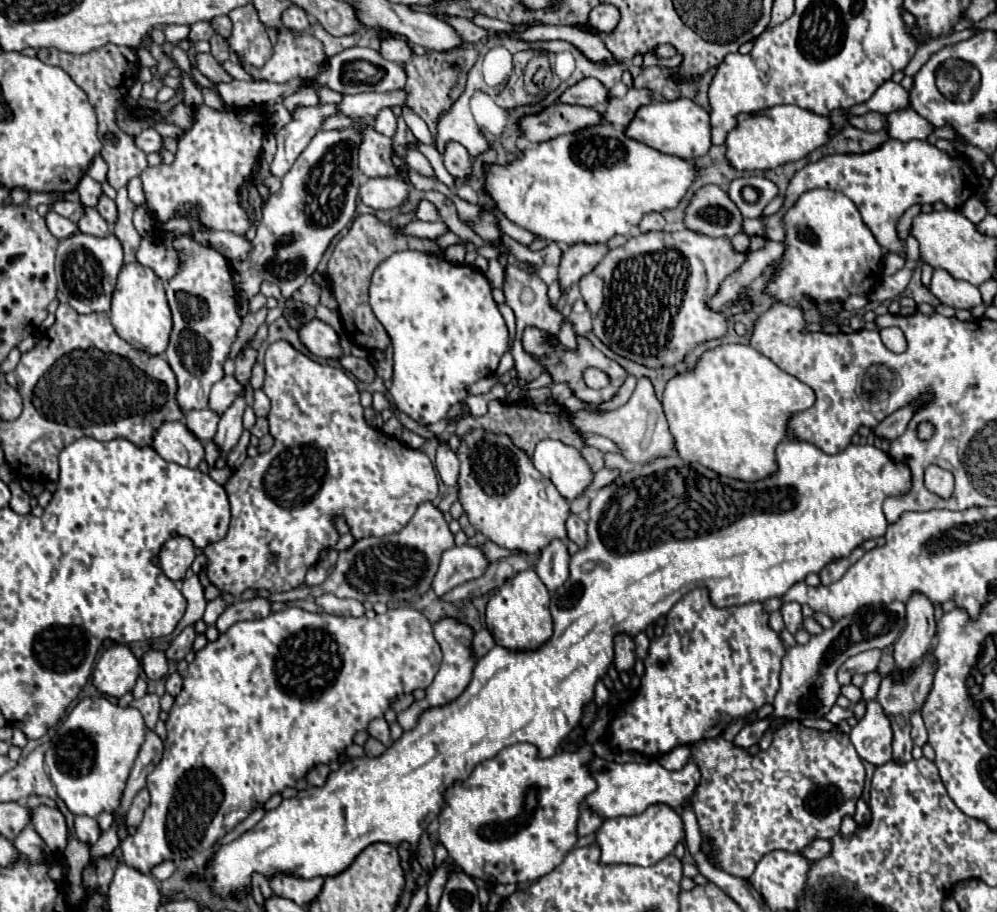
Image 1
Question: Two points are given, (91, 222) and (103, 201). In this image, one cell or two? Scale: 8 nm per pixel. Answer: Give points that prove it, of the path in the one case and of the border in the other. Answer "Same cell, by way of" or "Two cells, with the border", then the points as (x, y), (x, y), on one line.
Two cells, with the border (96, 207), (96, 210), (98, 210), (99, 215), (102, 216), (102, 218), (106, 220), (106, 222), (110, 226), (112, 226)

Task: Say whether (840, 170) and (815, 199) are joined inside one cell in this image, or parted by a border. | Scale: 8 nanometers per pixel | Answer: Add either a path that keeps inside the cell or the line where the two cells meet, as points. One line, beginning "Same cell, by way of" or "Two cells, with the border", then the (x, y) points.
Two cells, with the border (783, 222), (784, 214), (794, 205), (794, 202), (805, 191), (810, 191), (814, 188), (841, 192), (854, 202), (858, 207), (858, 211)

